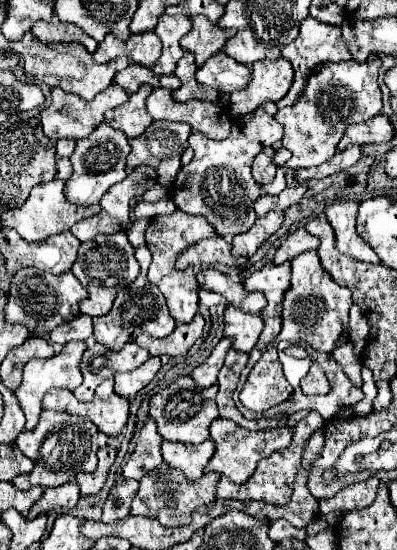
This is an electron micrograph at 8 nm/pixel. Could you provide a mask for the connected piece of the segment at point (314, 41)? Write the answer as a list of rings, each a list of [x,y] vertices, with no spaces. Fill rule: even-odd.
[[[307,17],[307,19],[303,19],[303,23],[299,23],[299,35],[297,35],[297,39],[291,41],[287,47],[283,47],[283,53],[281,53],[281,55],[291,61],[291,65],[293,65],[293,69],[295,69],[295,81],[293,81],[293,85],[291,85],[291,89],[289,89],[289,95],[287,95],[283,101],[277,103],[279,109],[291,105],[291,103],[293,103],[291,99],[295,99],[295,97],[299,97],[299,95],[303,93],[303,87],[305,87],[305,83],[307,83],[311,71],[313,71],[319,63],[339,63],[339,61],[351,59],[351,53],[347,51],[345,41],[341,43],[341,31],[339,31],[339,27],[325,25],[325,23],[321,23],[321,21],[313,19],[313,17]]]

